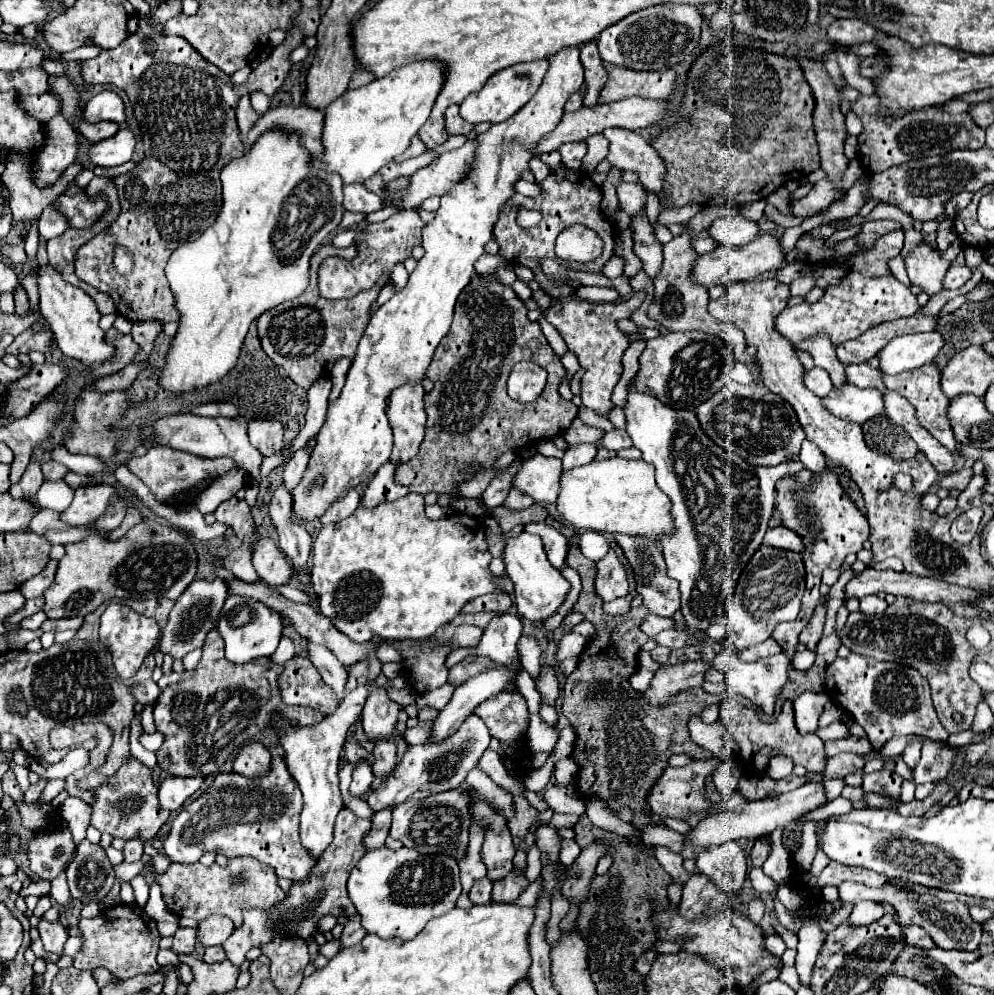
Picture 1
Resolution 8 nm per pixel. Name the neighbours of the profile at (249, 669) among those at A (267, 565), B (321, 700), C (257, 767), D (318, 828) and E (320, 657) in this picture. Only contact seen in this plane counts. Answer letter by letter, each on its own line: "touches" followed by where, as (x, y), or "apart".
A: apart
B: touches (279, 695)
C: touches (242, 744)
D: touches (283, 716)
E: apart

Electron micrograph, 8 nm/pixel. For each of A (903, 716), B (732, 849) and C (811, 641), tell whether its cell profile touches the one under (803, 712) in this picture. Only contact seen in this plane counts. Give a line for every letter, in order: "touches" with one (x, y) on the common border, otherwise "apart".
A: touches (828, 694)
B: apart
C: apart

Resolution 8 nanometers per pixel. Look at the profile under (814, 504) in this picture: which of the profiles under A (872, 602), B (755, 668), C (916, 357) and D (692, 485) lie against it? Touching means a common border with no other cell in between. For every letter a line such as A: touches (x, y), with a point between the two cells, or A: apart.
A: apart
B: touches (786, 656)
C: apart
D: touches (775, 488)

